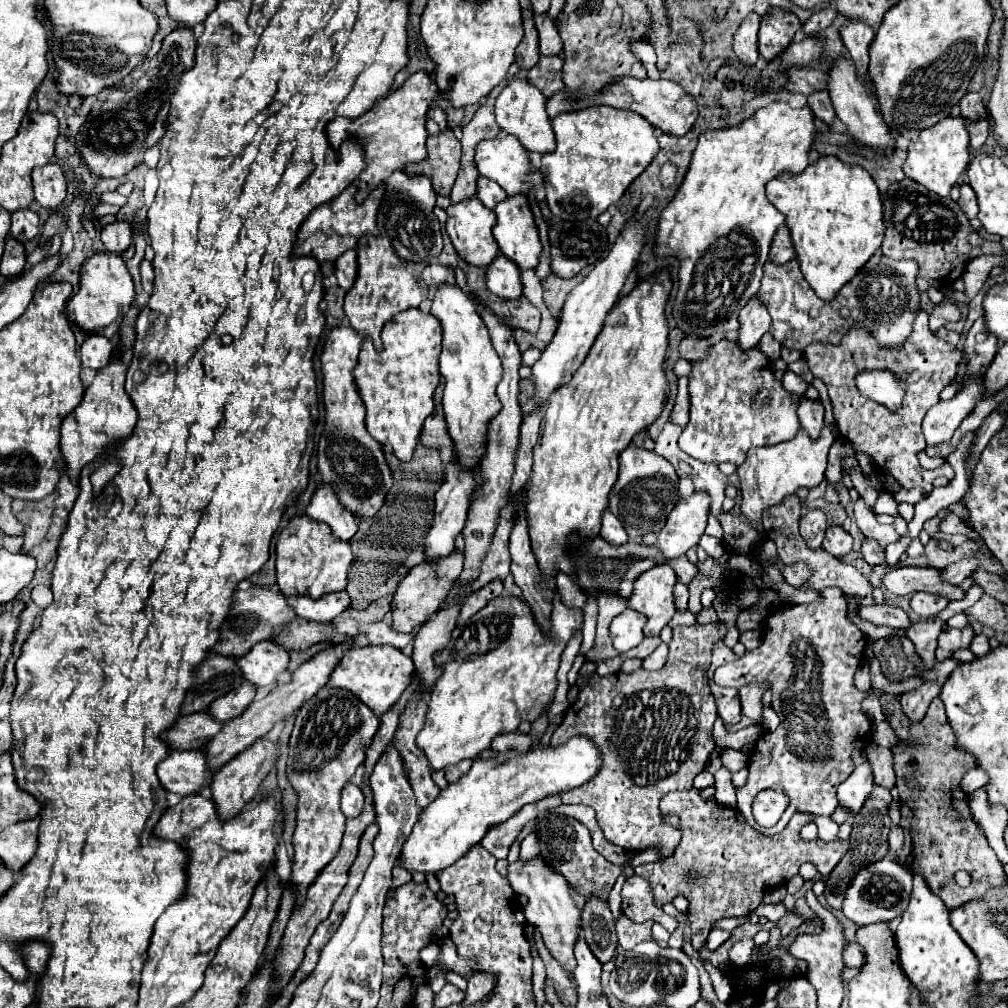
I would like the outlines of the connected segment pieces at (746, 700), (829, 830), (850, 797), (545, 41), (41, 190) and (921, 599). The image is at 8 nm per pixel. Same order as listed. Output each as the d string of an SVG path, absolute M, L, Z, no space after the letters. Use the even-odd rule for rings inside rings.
M748 684L740 688L740 702L742 702L742 716L750 718L754 724L762 722L762 694L768 686Z
M814 816L814 822L818 826L818 838L820 840L836 840L838 838L838 824L832 818Z
M864 760L860 766L854 768L854 772L850 774L850 778L846 778L838 786L838 802L842 806L850 808L852 814L856 814L862 808L864 800L868 798L872 786L874 786L872 764L868 760Z
M536 14L534 16L538 34L540 34L540 54L542 56L560 56L562 54L562 38L560 32L556 30L554 22L546 14Z
M56 162L34 168L32 182L36 202L44 208L56 208L66 198L66 178Z
M916 592L910 600L910 606L918 616L928 618L942 612L948 606L948 598L940 594L932 594L932 592Z

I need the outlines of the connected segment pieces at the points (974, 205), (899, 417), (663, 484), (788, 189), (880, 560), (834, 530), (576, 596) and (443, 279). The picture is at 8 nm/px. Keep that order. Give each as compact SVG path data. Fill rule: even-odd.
M968 184L960 186L960 200L958 200L960 208L964 210L964 214L972 220L978 216L978 202L976 202L976 194L972 192L972 188Z
M924 310L918 312L912 336L900 350L880 350L872 336L868 336L868 332L860 332L860 328L856 328L848 336L844 336L840 346L812 344L812 348L804 350L804 356L810 366L810 372L822 378L828 386L838 432L854 446L856 452L866 452L878 468L890 472L906 490L922 488L926 494L930 494L934 488L934 478L950 478L954 474L948 464L936 470L924 470L916 458L916 454L926 448L926 442L922 442L920 428L922 418L938 402L940 392L950 384L956 374L956 366L962 360L960 348L946 344L930 332L928 314ZM862 368L888 368L908 382L908 394L898 412L890 412L858 392L858 388L854 386L854 376Z
M630 444L620 454L620 474L618 474L618 480L616 480L608 498L610 498L608 508L614 514L610 510L606 510L602 516L600 536L606 542L620 546L620 544L628 542L628 536L632 540L636 540L636 538L650 534L650 532L658 534L660 528L664 526L664 520L668 518L668 514L672 512L676 502L680 500L680 496L678 496L678 474L666 458L658 456L656 452L650 452L650 450L644 450L644 448Z
M820 156L816 162L808 164L800 174L782 172L766 184L768 200L786 214L786 224L792 234L792 244L796 248L796 258L800 260L800 270L812 290L824 298L832 300L834 294L848 282L876 252L884 238L882 220L882 196L876 182L862 166L844 164L836 156Z
M864 540L862 554L864 554L868 564L886 564L884 548L880 544L876 544L876 540Z
M830 526L826 530L826 538L822 542L822 548L830 552L836 558L846 556L852 550L852 536L842 526Z
M558 572L556 574L556 588L558 588L558 592L562 596L562 602L566 606L584 608L584 604L586 604L588 598L580 592L580 588L576 586L576 582L568 574L564 574L564 572Z
M430 264L426 270L424 270L424 276L422 280L430 286L438 286L438 284L452 284L456 282L456 276L454 276L454 270L448 268L448 266L442 266L442 264Z

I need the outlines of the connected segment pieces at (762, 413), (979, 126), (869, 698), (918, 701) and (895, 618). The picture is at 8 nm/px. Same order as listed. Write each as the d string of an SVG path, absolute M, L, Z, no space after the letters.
M720 340L712 346L710 356L706 360L692 362L692 372L690 372L690 422L680 434L680 448L696 456L700 462L712 462L712 464L722 464L722 462L732 462L732 464L742 464L746 460L746 452L752 446L774 446L786 440L796 438L800 426L798 420L798 404L800 396L790 394L782 388L780 380L774 378L770 370L770 362L766 356L758 350L752 348L748 352L740 350L736 342L730 340Z
M978 120L978 122L970 122L968 124L968 132L970 132L970 146L972 148L982 148L986 138L988 138L988 132L990 132L990 126L988 126L988 120Z
M868 690L864 700L862 700L862 710L864 714L872 720L872 716L882 718L882 706L880 706L880 698L874 694L874 690Z
M926 680L920 688L902 694L900 706L902 706L902 710L906 712L906 716L910 720L920 722L924 718L928 706L930 706L930 702L932 702L932 698L938 696L938 692L940 692L940 686L936 682L928 682Z
M882 604L882 606L860 606L856 616L862 620L862 622L872 622L876 626L890 626L890 628L906 628L910 626L910 618L904 610L900 608L894 608L894 606L888 606L888 604Z

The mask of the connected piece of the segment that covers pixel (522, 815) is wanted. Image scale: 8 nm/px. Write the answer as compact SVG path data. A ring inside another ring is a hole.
M548 796L548 798L542 798L538 802L532 802L532 804L526 804L522 810L518 810L512 818L508 818L506 822L502 824L496 824L492 826L484 838L482 838L482 846L494 854L496 858L506 858L508 856L508 850L512 846L512 842L516 840L516 836L520 834L520 830L524 828L524 824L540 814L546 814L548 808L554 808L562 804L558 796Z

